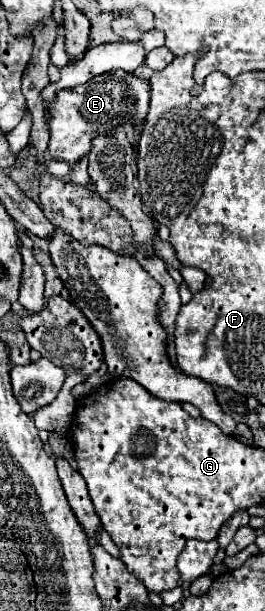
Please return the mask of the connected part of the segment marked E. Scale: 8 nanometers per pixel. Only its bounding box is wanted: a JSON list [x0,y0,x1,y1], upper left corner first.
[49,71,149,165]

